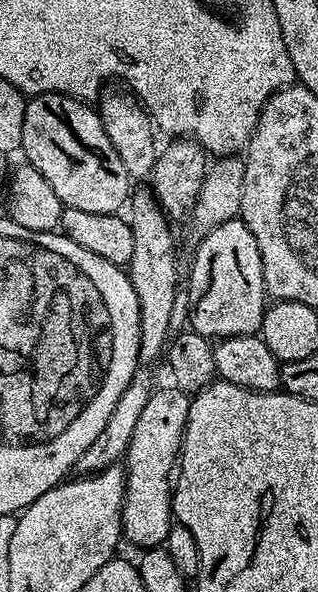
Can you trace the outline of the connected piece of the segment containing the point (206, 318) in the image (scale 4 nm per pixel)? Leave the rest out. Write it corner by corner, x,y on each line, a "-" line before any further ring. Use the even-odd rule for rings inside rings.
239,219
214,227
199,238
200,246
192,257
192,270
186,273
188,294
188,319
190,329
209,339
241,337
259,334
264,322
266,294
262,279
262,255
258,251
258,239
250,235
250,227

